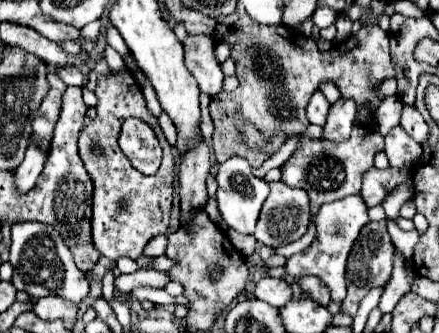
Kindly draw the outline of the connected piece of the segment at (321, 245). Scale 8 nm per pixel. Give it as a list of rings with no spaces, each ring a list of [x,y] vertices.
[[[351,195],[351,197],[339,199],[339,201],[321,205],[321,209],[315,217],[315,223],[319,225],[319,237],[305,251],[301,251],[301,253],[287,259],[285,275],[295,277],[295,279],[315,275],[327,285],[331,299],[335,303],[341,303],[347,294],[345,282],[347,257],[349,257],[349,251],[351,251],[353,241],[357,239],[361,227],[365,223],[369,223],[367,207],[365,207],[365,203],[361,201],[359,195]]]

